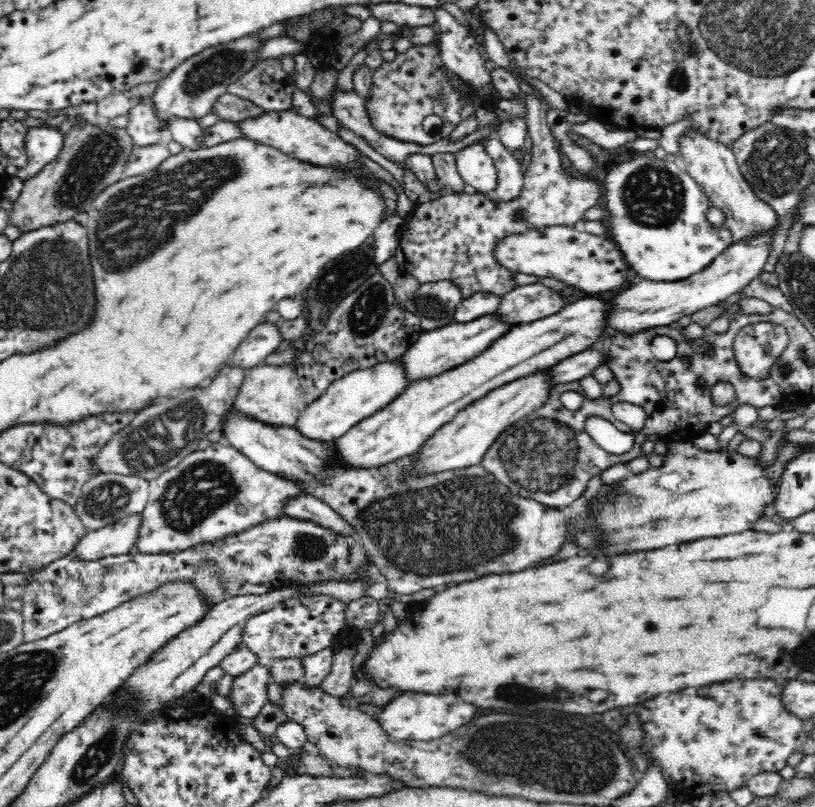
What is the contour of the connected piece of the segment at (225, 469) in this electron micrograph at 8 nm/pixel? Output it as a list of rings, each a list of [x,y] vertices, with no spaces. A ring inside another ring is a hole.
[[[225,441],[211,443],[205,450],[191,452],[179,464],[149,481],[149,499],[141,512],[139,535],[131,552],[168,554],[180,552],[202,542],[218,542],[232,534],[240,534],[261,522],[282,518],[284,506],[294,496],[306,495],[296,481],[290,481],[256,467],[236,447]]]

